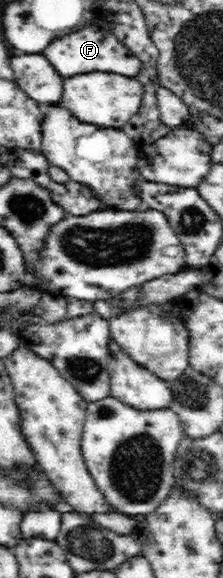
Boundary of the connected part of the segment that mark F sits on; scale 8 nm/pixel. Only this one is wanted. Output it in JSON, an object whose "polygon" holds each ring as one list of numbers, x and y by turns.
{"polygon":[[94,18,80,30,58,38,56,42,50,44,50,50,42,52,42,55,46,54,45,57,54,65,54,69,64,78,86,74,88,71,114,71,116,74,132,78,138,76,142,70,142,61,138,55,132,53,116,38,116,35,112,34,112,31,102,28,98,22,100,20]]}

